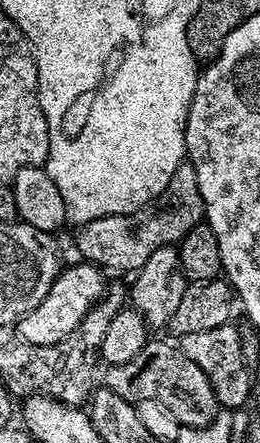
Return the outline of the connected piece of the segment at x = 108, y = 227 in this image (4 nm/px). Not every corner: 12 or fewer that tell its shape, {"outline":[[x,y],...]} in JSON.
{"outline":[[184,161],[158,199],[82,224],[86,262],[135,273],[203,218]]}

